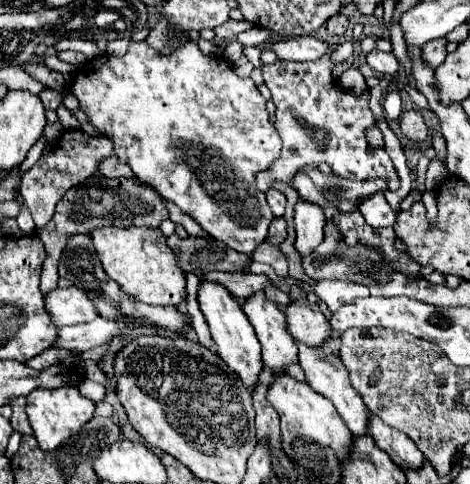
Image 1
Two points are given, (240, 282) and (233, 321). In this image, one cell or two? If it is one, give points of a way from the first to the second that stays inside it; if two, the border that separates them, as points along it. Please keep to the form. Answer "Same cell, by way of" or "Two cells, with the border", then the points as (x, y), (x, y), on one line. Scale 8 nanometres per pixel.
Two cells, with the border (201, 282), (210, 282), (223, 285), (237, 300), (239, 300)

